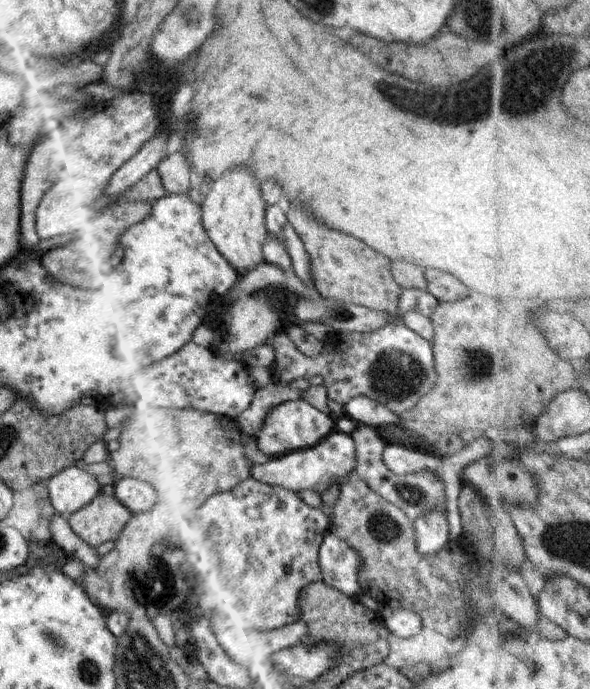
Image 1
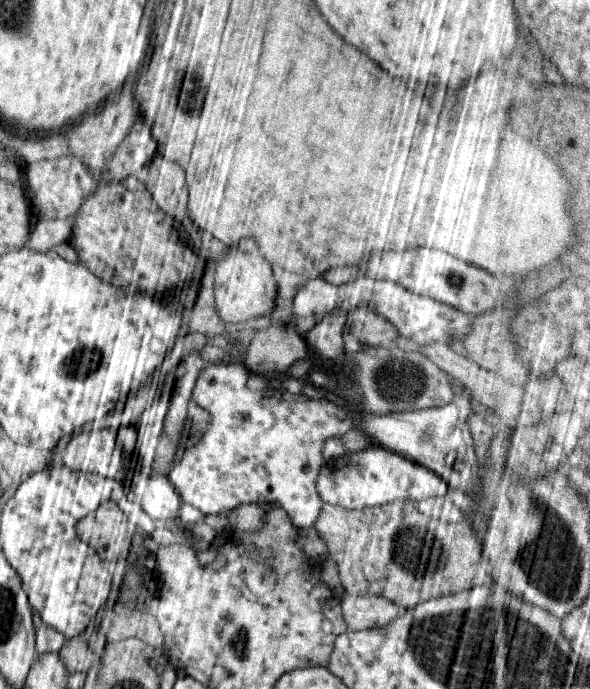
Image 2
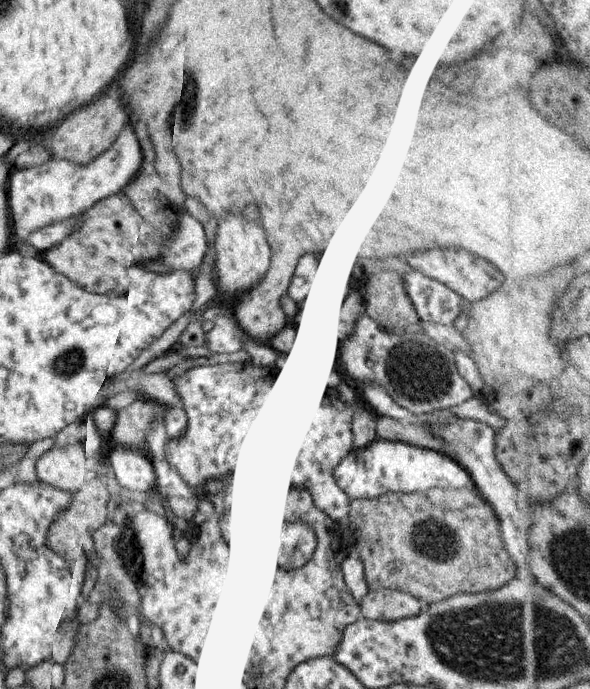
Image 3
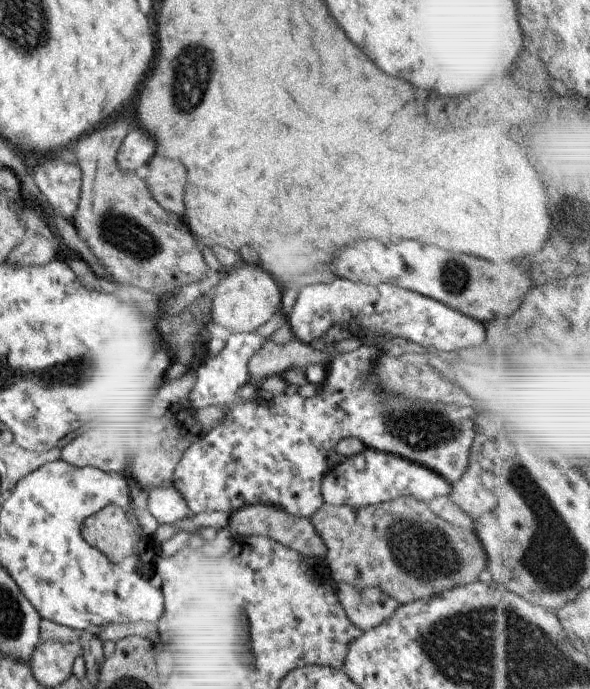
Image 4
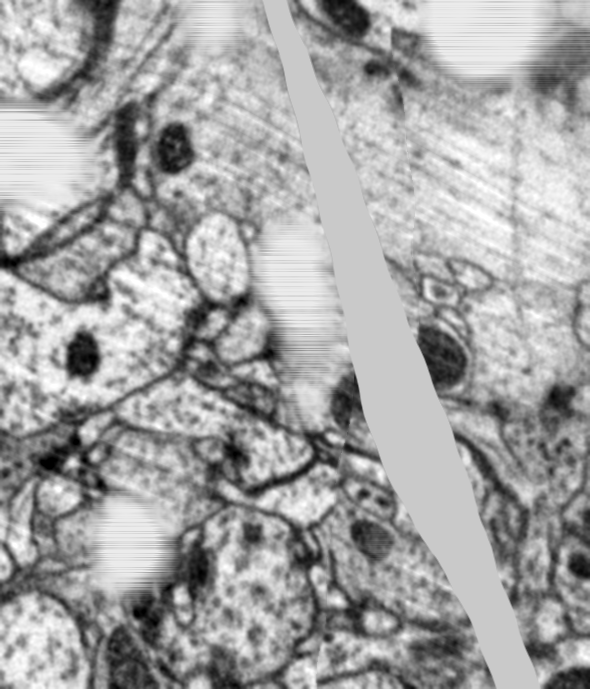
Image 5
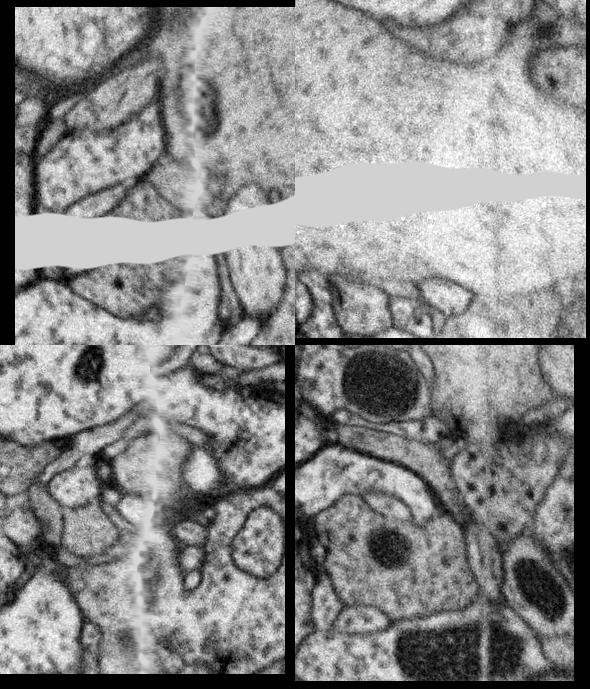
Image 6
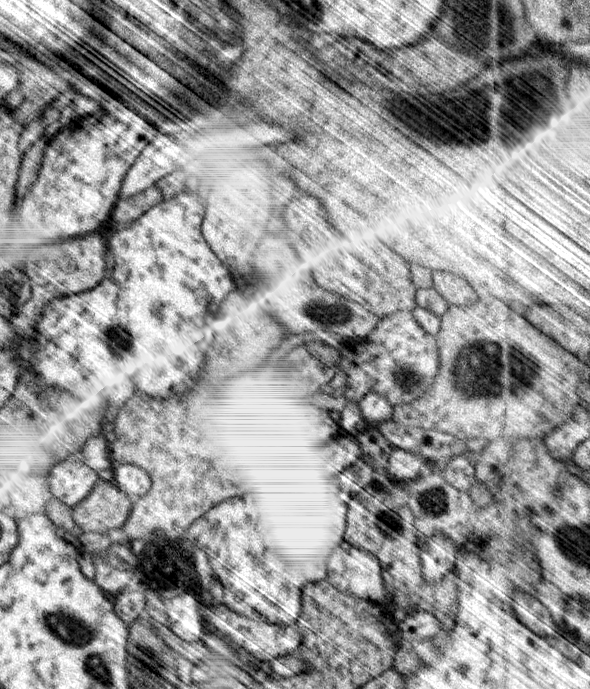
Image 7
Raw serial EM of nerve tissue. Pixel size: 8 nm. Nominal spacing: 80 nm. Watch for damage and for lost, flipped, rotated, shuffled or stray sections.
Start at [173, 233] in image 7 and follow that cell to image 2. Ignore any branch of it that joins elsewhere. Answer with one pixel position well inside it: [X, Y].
[42, 344]

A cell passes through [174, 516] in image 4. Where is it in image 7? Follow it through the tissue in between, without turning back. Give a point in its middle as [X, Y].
[132, 481]

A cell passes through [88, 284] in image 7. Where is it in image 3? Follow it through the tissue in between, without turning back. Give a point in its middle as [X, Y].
[110, 252]

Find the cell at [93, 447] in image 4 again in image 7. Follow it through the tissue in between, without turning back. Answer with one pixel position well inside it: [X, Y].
[69, 481]

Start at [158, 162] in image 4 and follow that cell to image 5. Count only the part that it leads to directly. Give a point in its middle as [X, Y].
[126, 209]

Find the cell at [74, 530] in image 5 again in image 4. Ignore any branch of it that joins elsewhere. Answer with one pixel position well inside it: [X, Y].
[108, 530]

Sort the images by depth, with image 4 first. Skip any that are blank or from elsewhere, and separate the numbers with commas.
4, 2, 3, 6, 5, 1, 7

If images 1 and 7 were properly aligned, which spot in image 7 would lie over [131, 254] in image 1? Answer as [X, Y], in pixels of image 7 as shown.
[129, 265]

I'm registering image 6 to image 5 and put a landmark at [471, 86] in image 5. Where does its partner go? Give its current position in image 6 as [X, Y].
[446, 62]

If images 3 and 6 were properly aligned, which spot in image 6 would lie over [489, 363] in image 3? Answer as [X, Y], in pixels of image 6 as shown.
[459, 379]

